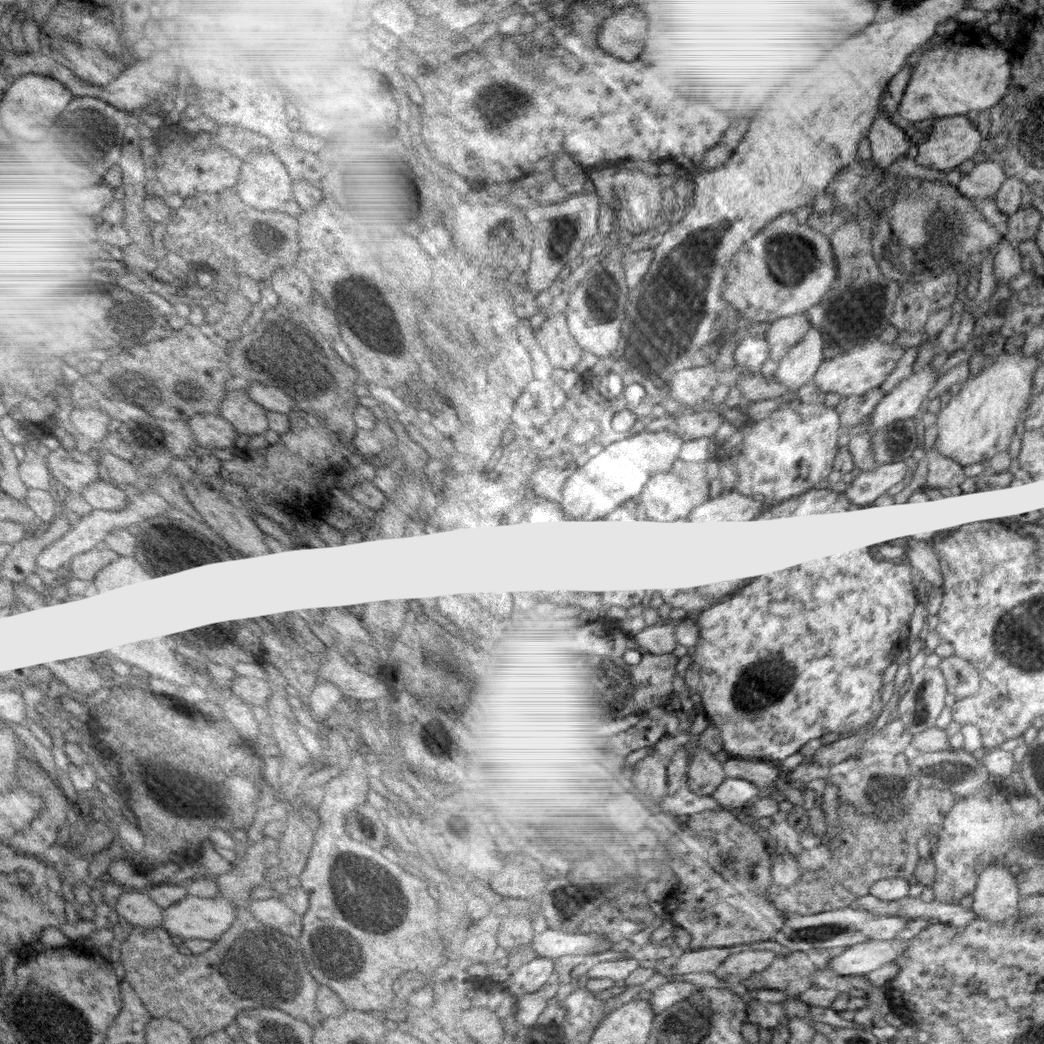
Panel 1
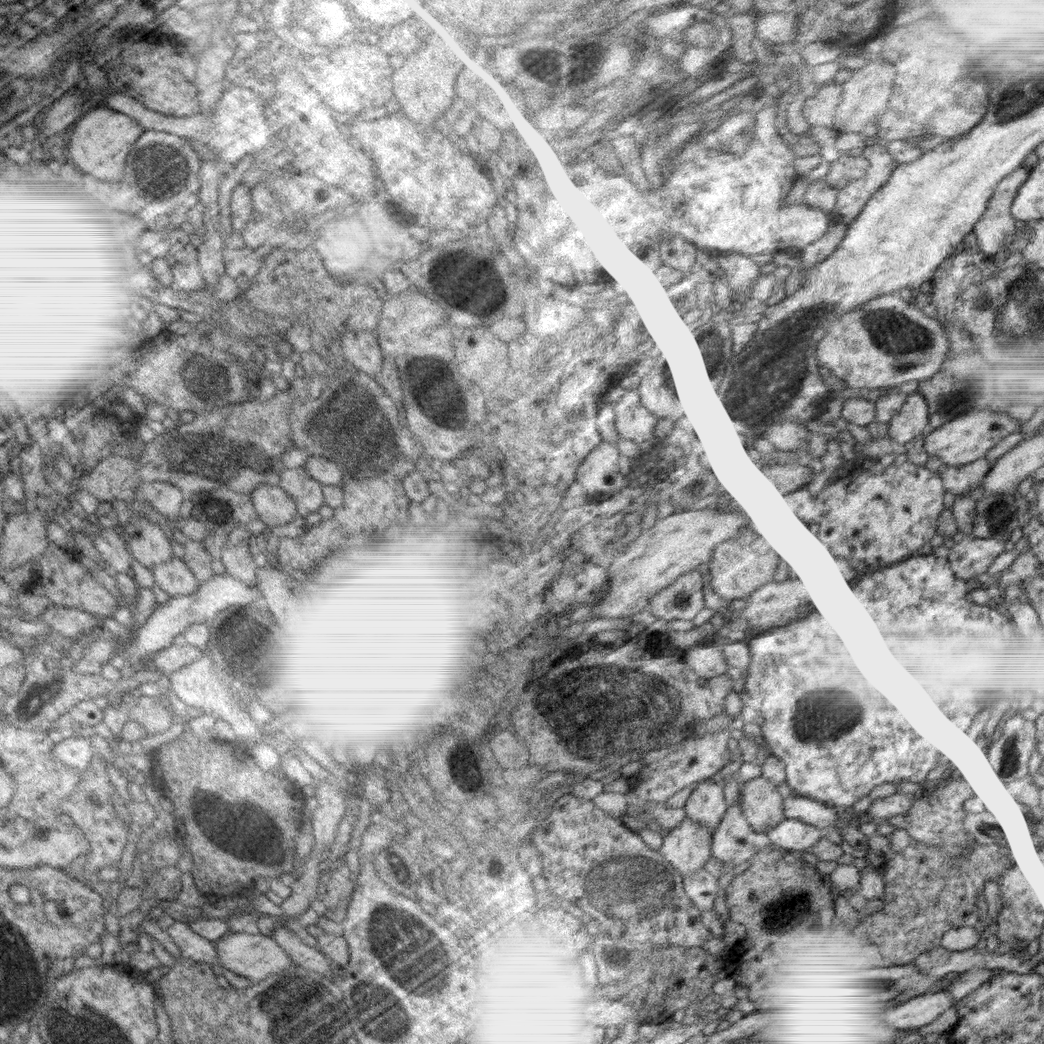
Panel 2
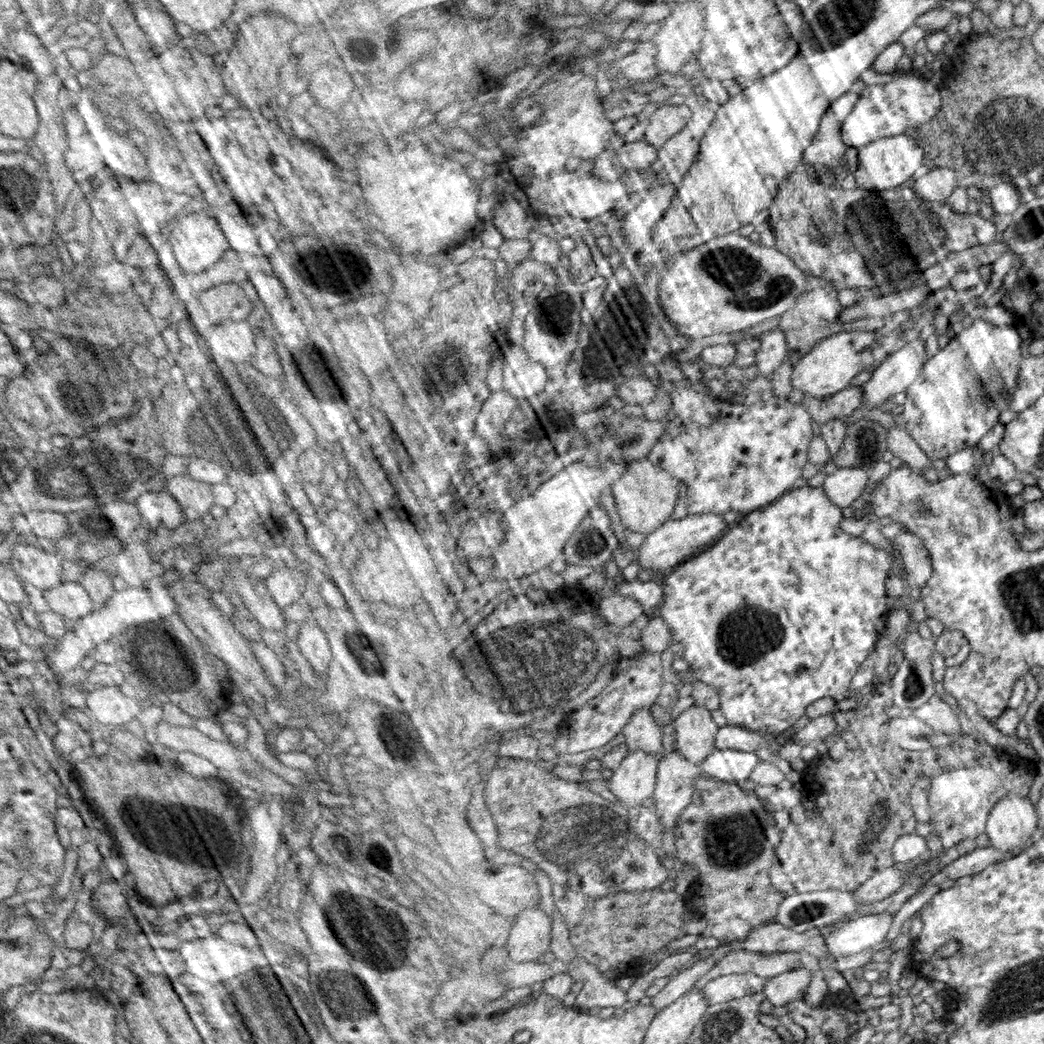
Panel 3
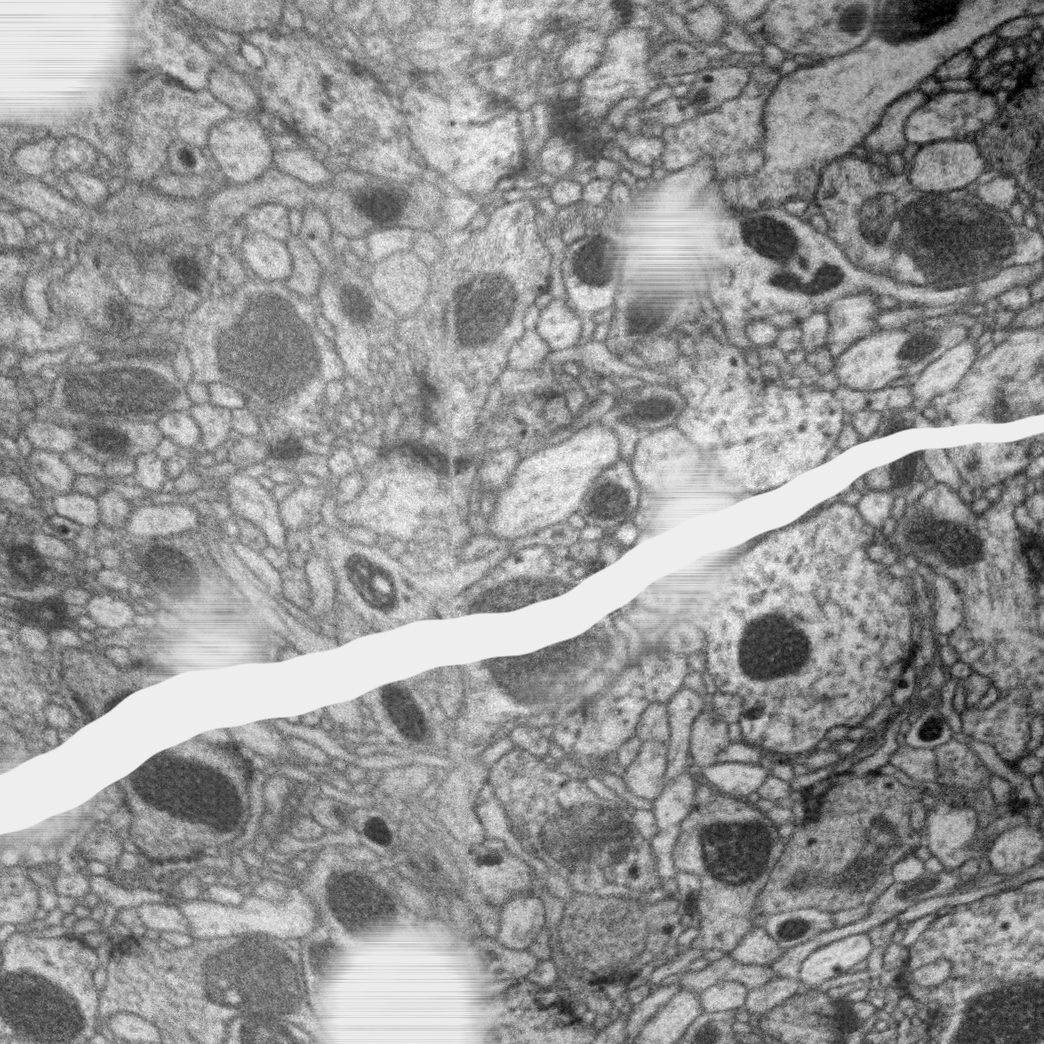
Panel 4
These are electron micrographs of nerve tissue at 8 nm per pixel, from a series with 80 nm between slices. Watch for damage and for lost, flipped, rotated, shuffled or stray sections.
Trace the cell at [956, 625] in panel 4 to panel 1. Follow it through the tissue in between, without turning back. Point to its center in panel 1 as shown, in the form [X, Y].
[923, 558]

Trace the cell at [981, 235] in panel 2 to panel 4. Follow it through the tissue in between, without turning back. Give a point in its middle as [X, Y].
[891, 137]

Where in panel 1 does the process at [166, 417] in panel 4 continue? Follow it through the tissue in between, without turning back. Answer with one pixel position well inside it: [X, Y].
[212, 433]

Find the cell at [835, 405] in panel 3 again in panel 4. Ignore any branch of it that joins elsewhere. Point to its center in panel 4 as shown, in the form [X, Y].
[891, 398]

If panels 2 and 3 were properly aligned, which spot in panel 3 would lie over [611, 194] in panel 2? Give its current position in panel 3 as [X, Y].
[442, 174]

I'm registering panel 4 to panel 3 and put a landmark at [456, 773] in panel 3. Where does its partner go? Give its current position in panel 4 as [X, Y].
[466, 758]

